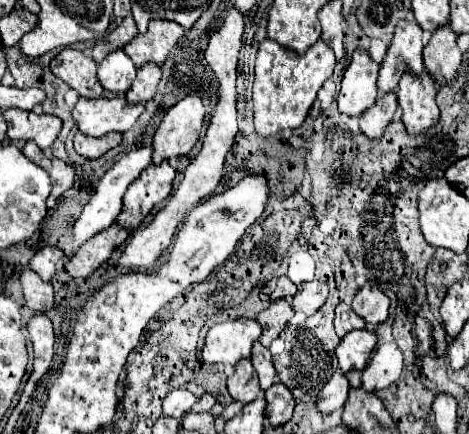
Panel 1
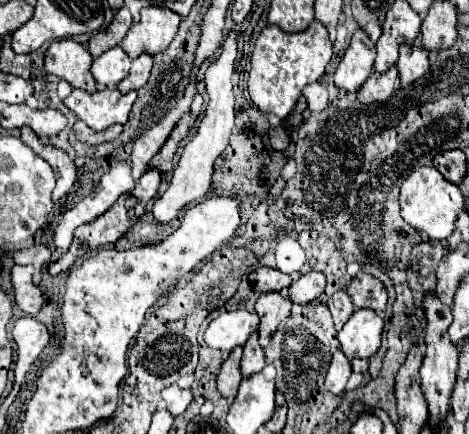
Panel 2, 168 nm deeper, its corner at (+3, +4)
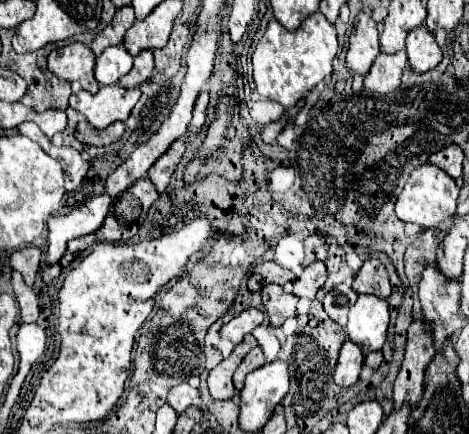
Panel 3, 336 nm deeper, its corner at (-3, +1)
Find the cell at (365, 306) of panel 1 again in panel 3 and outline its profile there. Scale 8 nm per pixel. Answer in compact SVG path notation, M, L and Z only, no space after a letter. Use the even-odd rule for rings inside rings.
M367 259L353 281L353 289L357 293L373 293L379 297L389 297L391 285L385 265L379 259Z

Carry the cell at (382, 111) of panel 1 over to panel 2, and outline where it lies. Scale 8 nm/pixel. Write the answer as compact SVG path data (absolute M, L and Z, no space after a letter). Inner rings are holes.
M391 68L385 74L373 72L369 76L369 80L361 86L359 102L365 104L365 106L377 104L377 102L387 102L395 92L395 80L397 80L397 70L395 68Z

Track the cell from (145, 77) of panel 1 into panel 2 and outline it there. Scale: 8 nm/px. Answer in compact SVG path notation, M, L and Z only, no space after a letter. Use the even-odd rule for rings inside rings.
M141 54L139 58L133 60L133 66L131 66L129 76L123 78L117 88L121 92L131 92L131 90L143 88L147 84L147 80L149 80L151 68L153 68L153 56L151 54Z

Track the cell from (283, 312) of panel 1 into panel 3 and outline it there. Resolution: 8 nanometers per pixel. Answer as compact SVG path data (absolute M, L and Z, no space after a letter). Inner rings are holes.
M265 285L261 289L261 295L263 295L263 303L265 303L265 309L269 313L273 327L281 327L287 317L295 315L297 297L293 293L287 293L283 287Z

